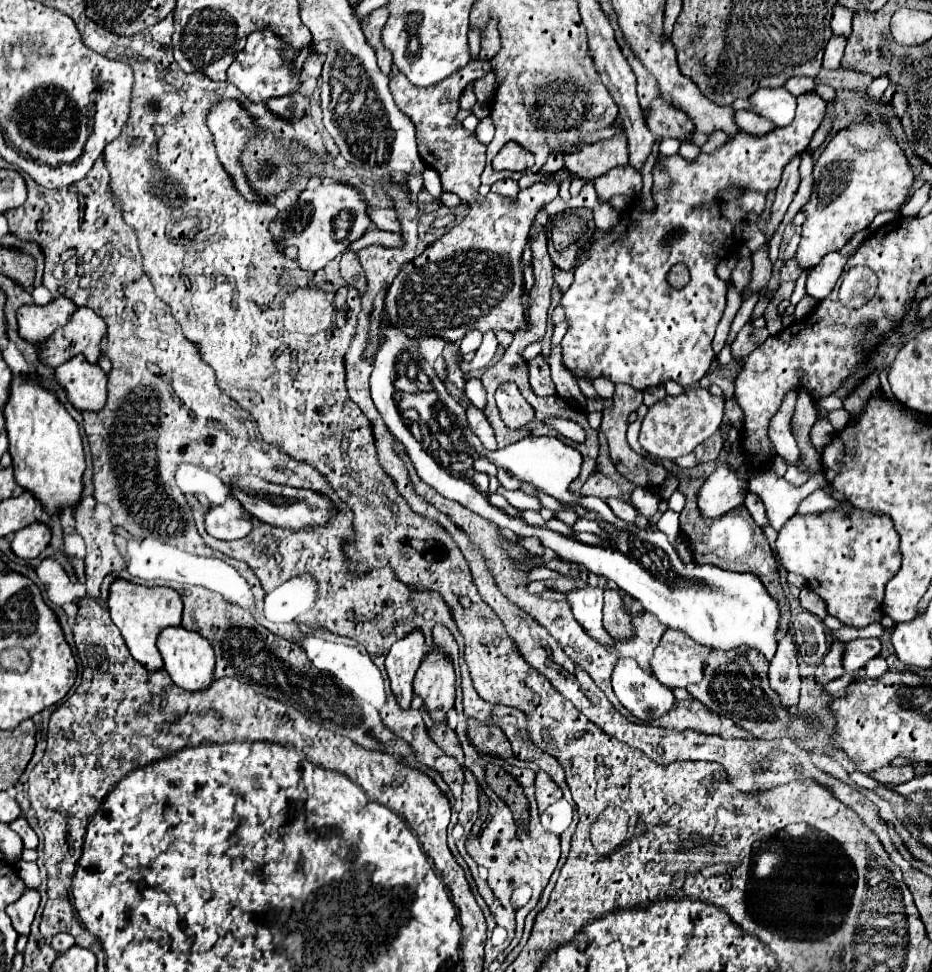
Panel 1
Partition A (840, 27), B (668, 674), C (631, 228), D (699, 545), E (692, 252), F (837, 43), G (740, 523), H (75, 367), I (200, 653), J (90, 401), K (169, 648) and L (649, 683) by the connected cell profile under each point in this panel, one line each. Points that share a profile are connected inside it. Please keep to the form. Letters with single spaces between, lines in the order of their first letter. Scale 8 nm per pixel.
A
B
C E
D G
F
H J
I K
L

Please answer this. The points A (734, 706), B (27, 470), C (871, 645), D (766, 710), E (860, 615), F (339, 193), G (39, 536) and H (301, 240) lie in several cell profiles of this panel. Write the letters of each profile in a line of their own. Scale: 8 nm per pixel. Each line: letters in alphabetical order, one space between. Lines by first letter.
A D
B
C
E
F H
G

